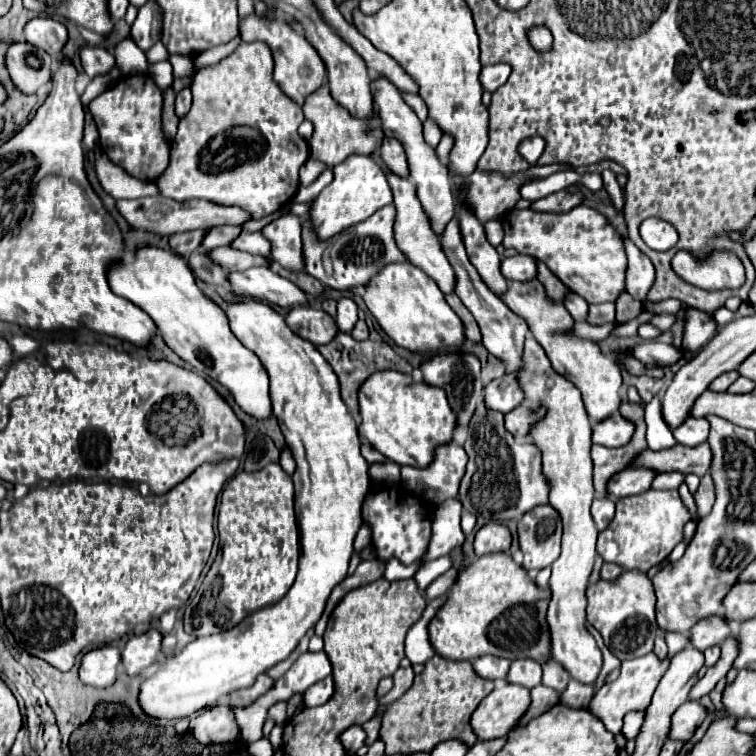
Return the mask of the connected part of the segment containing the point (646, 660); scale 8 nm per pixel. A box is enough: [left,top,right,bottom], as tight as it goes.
[589,632,689,734]

